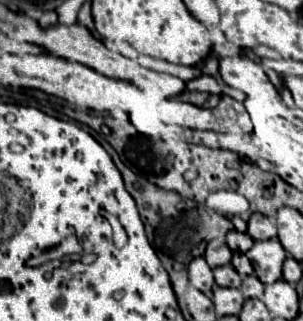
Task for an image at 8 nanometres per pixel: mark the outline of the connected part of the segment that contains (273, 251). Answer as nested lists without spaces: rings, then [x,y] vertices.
[[[260,241],[256,249],[256,263],[258,263],[258,277],[262,283],[274,283],[282,277],[282,263],[284,263],[284,249],[278,241]]]

